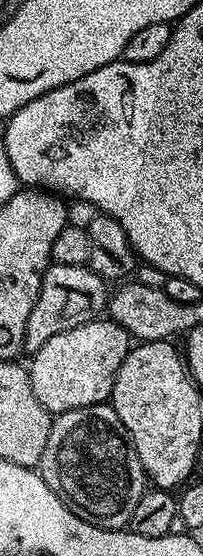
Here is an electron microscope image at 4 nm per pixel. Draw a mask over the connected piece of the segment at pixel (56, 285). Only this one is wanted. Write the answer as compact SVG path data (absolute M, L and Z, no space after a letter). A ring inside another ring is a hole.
M87 265L47 266L41 279L41 291L37 295L37 303L33 303L33 311L29 311L29 323L25 323L25 339L23 353L33 355L53 335L61 335L61 331L69 331L81 323L89 323L100 316L99 313L108 308L109 285L102 277L98 277Z

